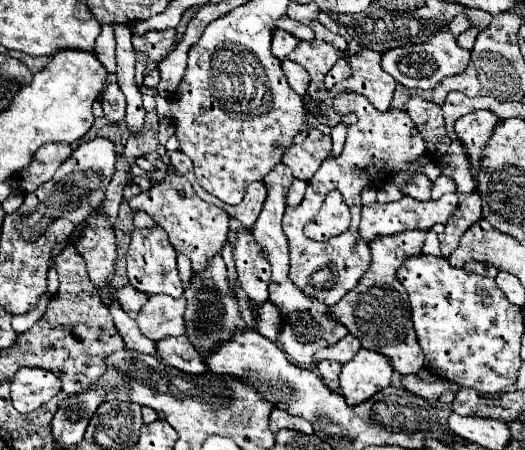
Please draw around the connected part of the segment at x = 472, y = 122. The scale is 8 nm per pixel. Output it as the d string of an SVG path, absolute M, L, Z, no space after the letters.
M479 110L479 112L471 112L463 118L459 118L459 122L455 124L455 132L461 138L461 142L465 144L467 152L469 152L473 174L477 174L479 156L481 156L481 150L485 146L485 140L491 136L493 128L497 126L495 118L497 116L493 112Z

